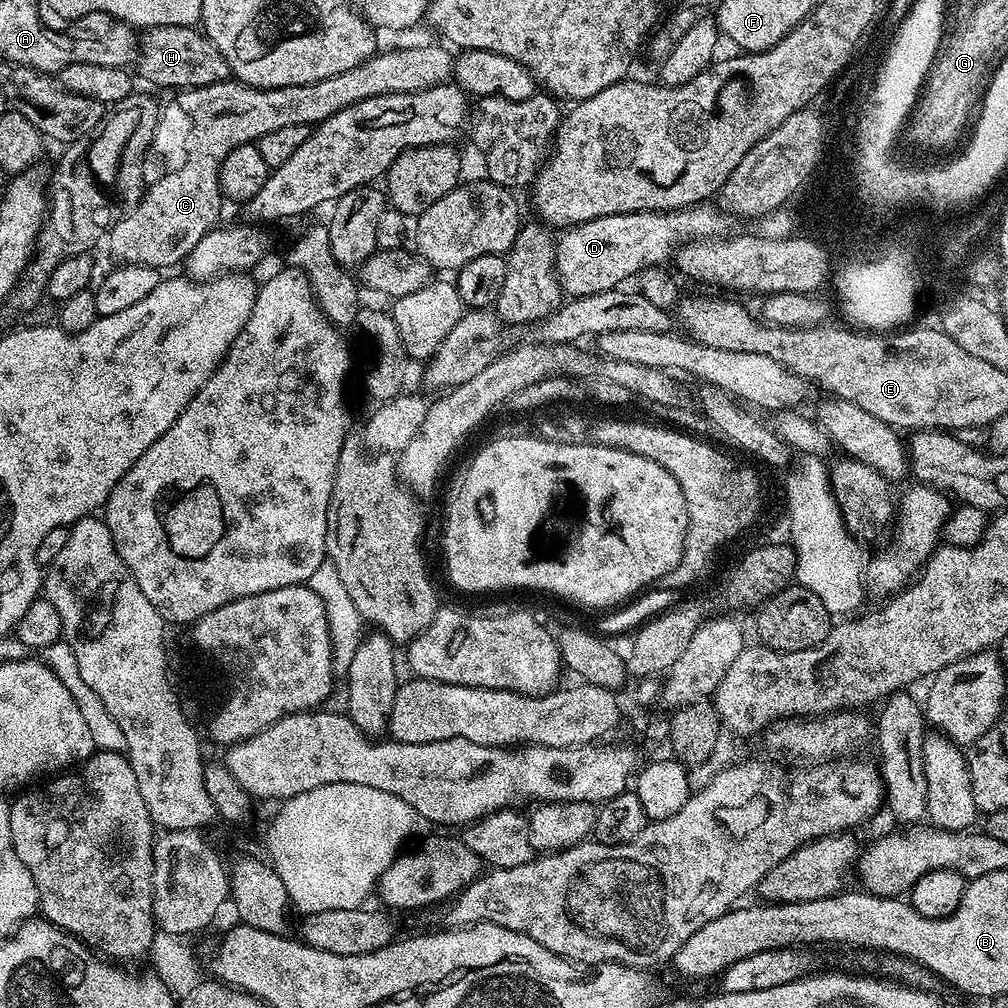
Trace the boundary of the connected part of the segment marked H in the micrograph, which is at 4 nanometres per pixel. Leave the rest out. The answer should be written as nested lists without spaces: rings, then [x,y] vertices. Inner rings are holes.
[[[158,26],[147,29],[138,40],[139,64],[142,79],[171,90],[223,84],[230,76],[226,58],[222,58],[218,46],[214,46],[214,42],[210,42],[196,26]]]

